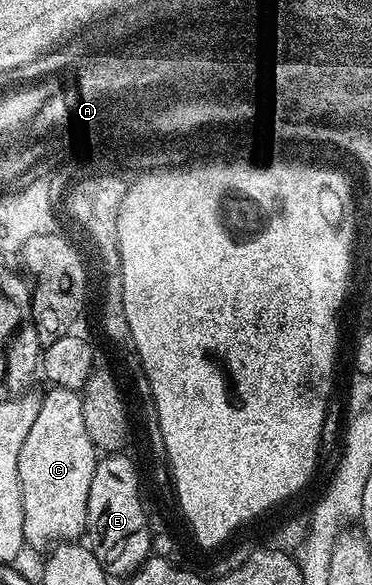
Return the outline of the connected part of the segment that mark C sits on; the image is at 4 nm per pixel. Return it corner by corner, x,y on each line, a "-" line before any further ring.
61,386
49,389
49,394
46,393
40,399
40,407
38,408
38,416
34,420
34,424
30,428
30,433
26,436
26,440
22,440
22,448
20,449
20,455
18,456
18,476
20,477
20,487
22,488
22,504
24,505
24,540
29,547
31,546
45,546
45,548
51,547
53,544
59,544
62,542
71,542
73,540
79,539
81,535
85,533
88,524
88,515
90,513
90,503
92,500
92,489
90,488
90,480
94,480
94,468
96,467
98,461
98,451
96,445
90,440
90,436
86,432
86,420
82,420
82,400
80,399
80,394
74,390
67,390

